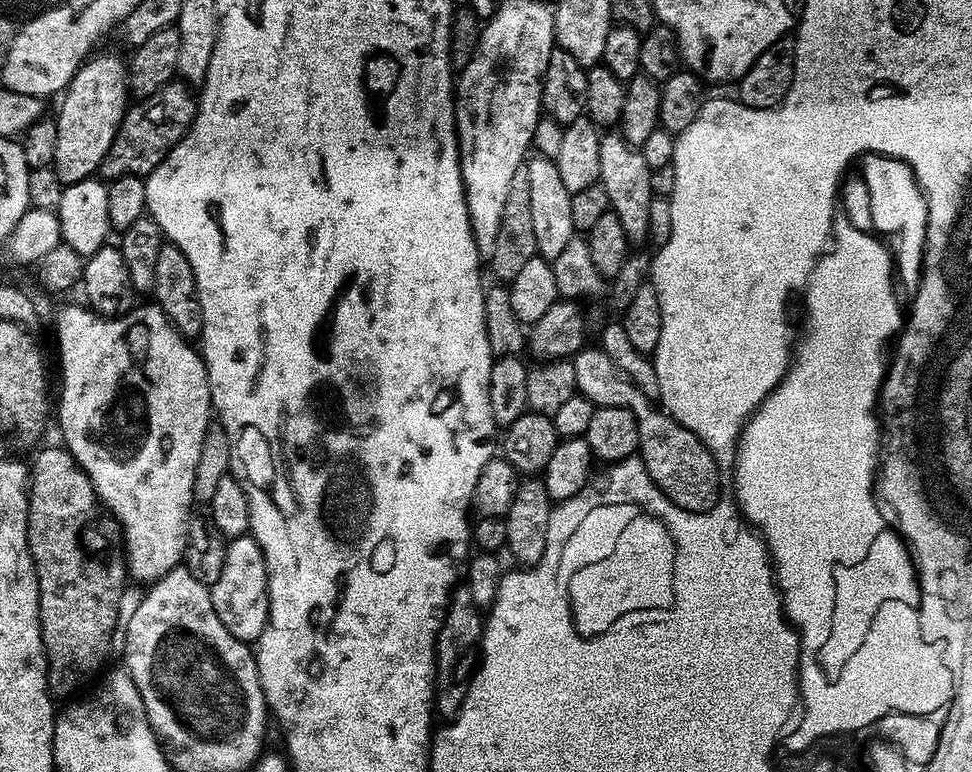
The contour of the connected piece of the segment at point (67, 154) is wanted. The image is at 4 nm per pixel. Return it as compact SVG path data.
M112 52L96 55L89 55L73 74L62 93L60 113L54 116L58 126L58 150L54 150L52 162L64 185L89 179L99 169L106 150L110 150L110 142L114 142L114 134L120 129L126 111L124 99L130 96L125 61L120 61Z

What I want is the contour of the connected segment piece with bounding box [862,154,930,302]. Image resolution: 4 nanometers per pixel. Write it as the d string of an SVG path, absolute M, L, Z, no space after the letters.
M879 154L869 155L864 162L862 175L866 182L866 190L870 190L872 228L881 237L892 236L890 248L894 253L896 299L900 302L910 302L918 294L922 282L924 243L926 242L930 205L926 202L924 192L920 189L912 168L906 162L893 156Z

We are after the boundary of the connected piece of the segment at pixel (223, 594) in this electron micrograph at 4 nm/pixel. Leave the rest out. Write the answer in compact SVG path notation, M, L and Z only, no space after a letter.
M251 534L234 536L227 541L226 562L222 562L222 574L218 582L210 586L214 610L222 618L222 626L245 642L259 640L268 624L268 567L262 550Z

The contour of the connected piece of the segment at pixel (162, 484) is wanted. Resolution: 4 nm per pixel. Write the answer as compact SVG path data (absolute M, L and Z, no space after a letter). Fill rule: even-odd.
M152 302L142 305L141 308L140 305L133 306L123 316L109 317L102 316L99 312L93 312L87 306L79 308L76 304L68 304L56 312L56 344L60 347L60 432L64 435L63 447L68 449L69 454L78 462L80 469L90 478L101 505L109 513L113 512L111 515L122 533L122 547L131 579L136 582L158 581L184 559L184 547L188 544L188 522L190 513L193 511L191 508L194 508L192 499L194 466L198 466L202 438L206 434L210 417L214 412L208 385L208 371L204 369L201 353L197 349L195 352L188 345L191 343L172 327L168 315Z

